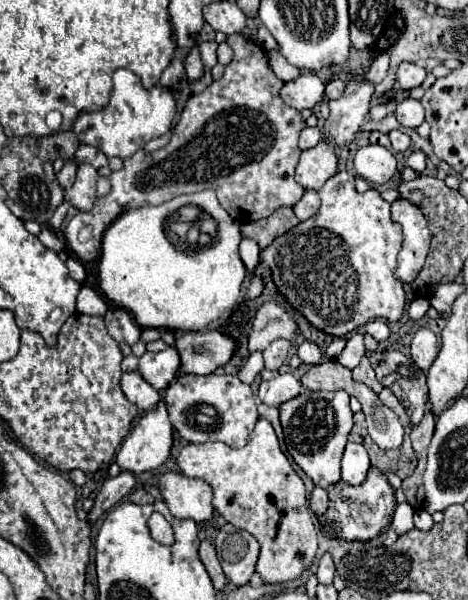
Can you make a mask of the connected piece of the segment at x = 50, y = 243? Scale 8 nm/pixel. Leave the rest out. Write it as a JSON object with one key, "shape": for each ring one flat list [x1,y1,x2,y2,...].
{"shape":[[47,227,41,229,41,233,39,233,39,241,41,241,47,249,53,249,53,251,57,251,57,253,63,249,61,241,57,239,57,235,55,235,51,229,47,229]]}

